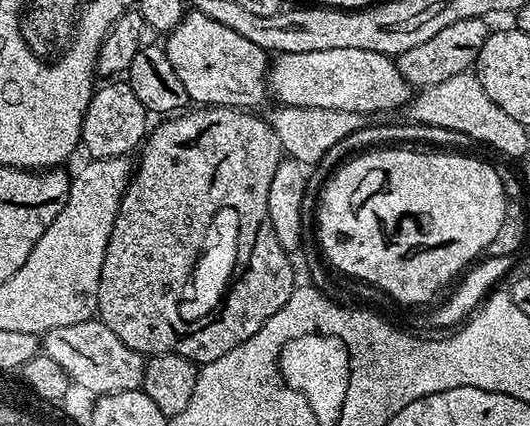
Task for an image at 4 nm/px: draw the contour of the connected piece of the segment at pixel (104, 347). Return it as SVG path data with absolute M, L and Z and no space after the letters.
M92 319L49 330L42 334L41 349L53 363L57 363L57 367L61 367L61 371L65 371L72 386L80 385L90 395L129 391L143 384L144 354L133 351L133 347L125 347L125 343L121 343L101 320Z

